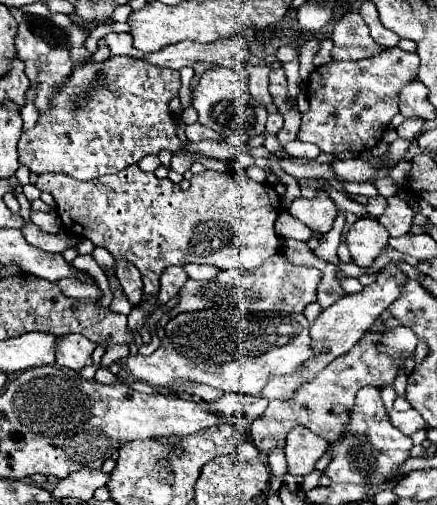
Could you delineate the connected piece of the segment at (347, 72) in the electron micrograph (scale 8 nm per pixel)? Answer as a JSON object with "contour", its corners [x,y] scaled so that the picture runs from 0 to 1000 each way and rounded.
{"contour":[[[911,93],[879,97],[870,109],[838,113],[828,121],[760,121],[723,133],[700,164],[709,216],[691,228],[691,248],[682,259],[682,279],[732,287],[737,303],[787,303],[787,299],[847,299],[888,255],[897,232],[911,224],[911,188],[920,172],[952,156],[961,117],[952,105],[920,101]]]}

